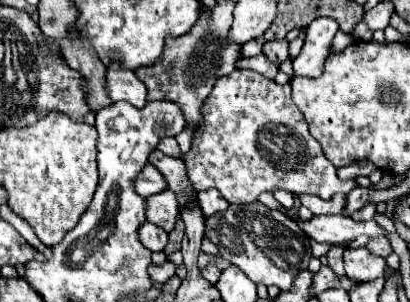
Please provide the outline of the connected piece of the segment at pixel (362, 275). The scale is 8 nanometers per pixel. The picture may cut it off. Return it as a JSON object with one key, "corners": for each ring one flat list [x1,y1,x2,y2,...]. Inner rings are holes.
{"corners":[[364,247,360,249,346,249,344,251,344,265,346,273,352,279,358,281,374,281,384,277,386,271,386,259,382,257,372,257]]}

